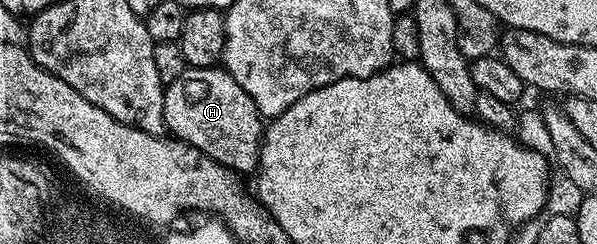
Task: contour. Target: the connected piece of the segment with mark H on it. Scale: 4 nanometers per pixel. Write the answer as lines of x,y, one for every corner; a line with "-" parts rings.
222,67
188,68
163,90
163,122
166,131
176,141
182,142
198,152
203,152
211,160
236,173
251,172
255,168
255,143
259,140
259,120
261,113
255,103
241,90
239,83

